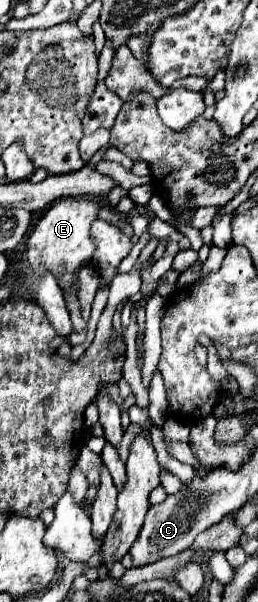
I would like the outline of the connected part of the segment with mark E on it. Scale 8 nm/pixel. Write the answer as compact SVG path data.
M88 197L56 201L26 241L26 259L32 265L32 273L38 273L38 277L42 277L42 273L52 273L62 289L70 289L70 277L76 277L76 271L92 257L96 249L90 241L90 225L98 217L98 209L98 203Z

